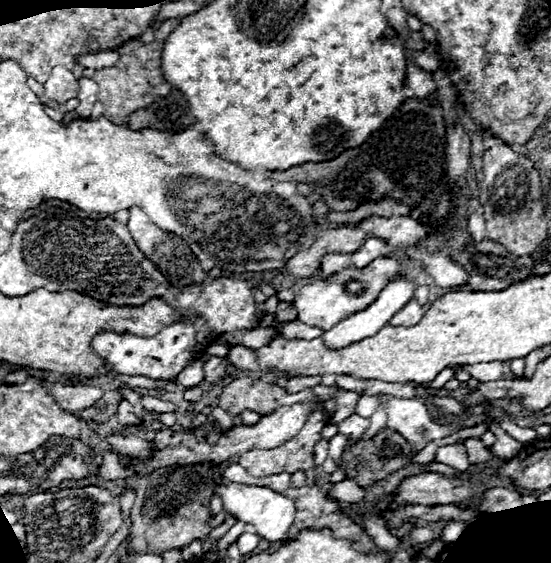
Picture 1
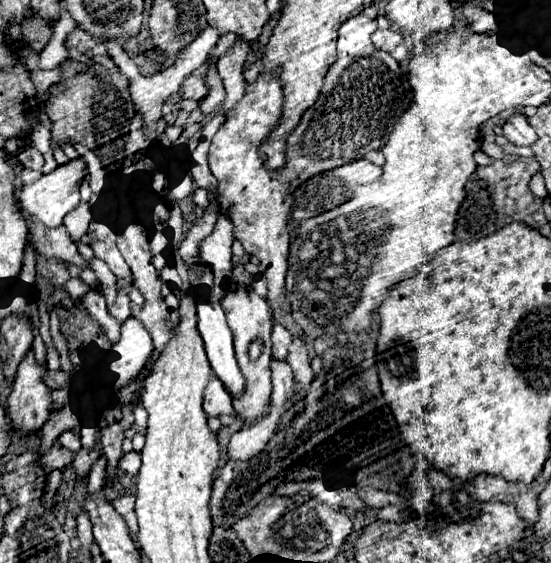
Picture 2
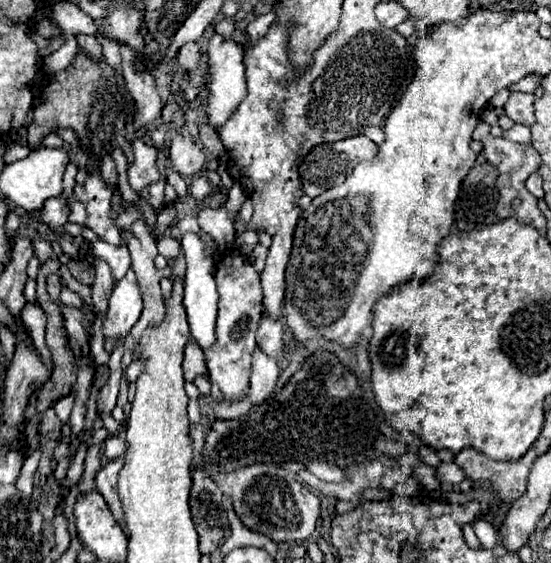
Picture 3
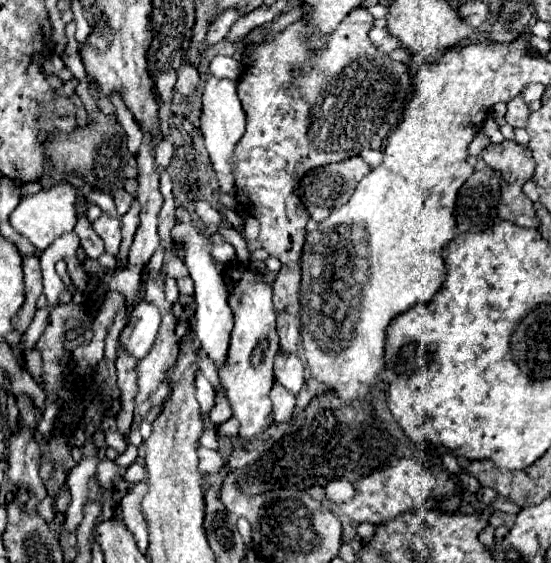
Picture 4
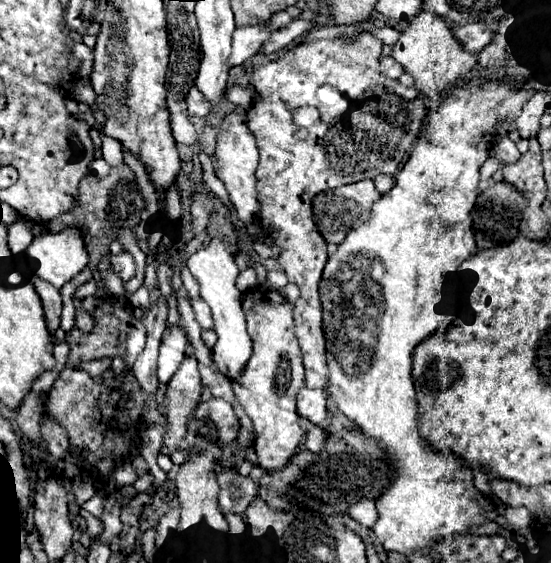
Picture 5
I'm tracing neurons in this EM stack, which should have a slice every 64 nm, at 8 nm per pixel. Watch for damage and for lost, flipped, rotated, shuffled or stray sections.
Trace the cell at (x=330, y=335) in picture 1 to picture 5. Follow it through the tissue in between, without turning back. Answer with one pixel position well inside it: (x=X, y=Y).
(x=214, y=267)

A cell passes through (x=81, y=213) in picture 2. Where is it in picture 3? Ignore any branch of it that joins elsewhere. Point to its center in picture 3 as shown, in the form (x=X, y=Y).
(x=55, y=212)

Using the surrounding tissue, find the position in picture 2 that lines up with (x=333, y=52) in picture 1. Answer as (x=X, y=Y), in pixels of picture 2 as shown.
(x=477, y=408)

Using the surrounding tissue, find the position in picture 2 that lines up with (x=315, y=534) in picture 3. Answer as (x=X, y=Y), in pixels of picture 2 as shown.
(x=345, y=554)

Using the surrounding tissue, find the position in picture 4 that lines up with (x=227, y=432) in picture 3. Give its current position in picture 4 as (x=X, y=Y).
(x=245, y=461)

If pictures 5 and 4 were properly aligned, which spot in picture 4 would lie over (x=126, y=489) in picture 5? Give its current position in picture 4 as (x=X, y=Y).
(x=100, y=457)

